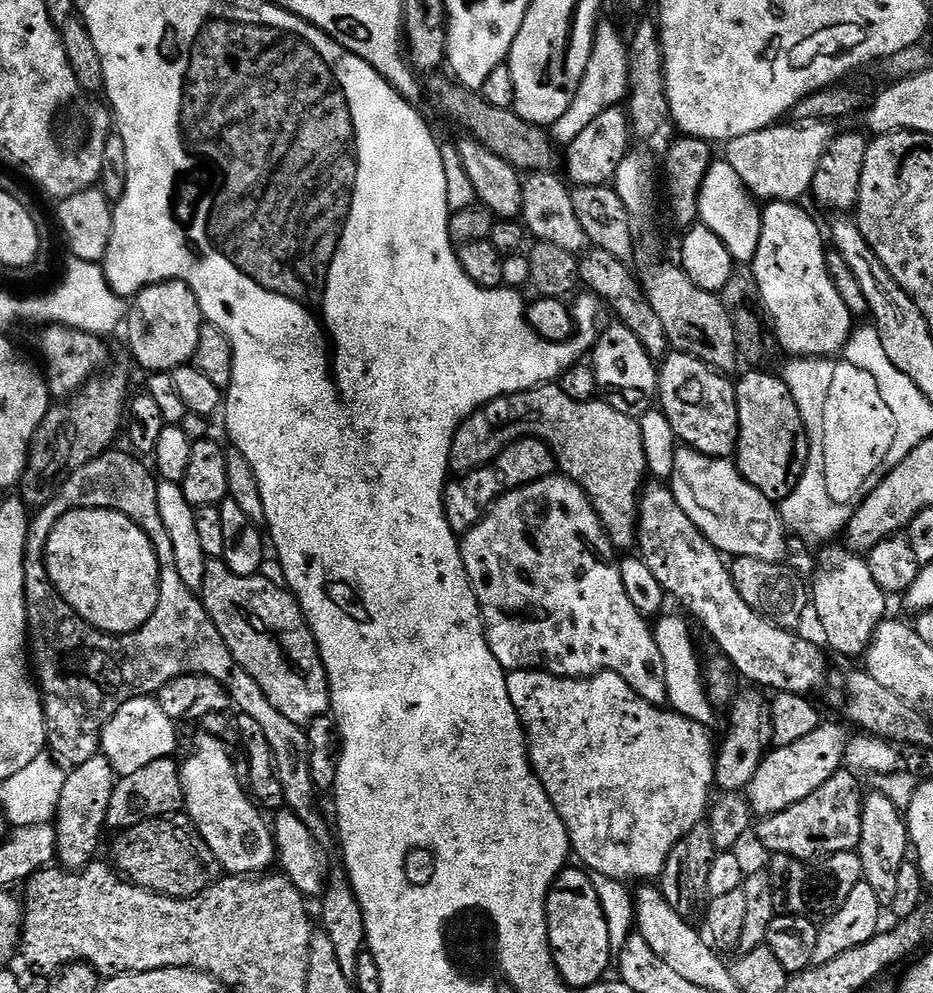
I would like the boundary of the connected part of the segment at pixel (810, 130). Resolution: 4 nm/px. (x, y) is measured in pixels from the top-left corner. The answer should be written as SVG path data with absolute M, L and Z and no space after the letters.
M784 122L763 128L760 132L727 141L726 163L734 166L738 178L757 201L796 202L801 199L799 196L809 195L812 170L820 161L828 141L833 139L832 128L828 122L809 123L807 126Z

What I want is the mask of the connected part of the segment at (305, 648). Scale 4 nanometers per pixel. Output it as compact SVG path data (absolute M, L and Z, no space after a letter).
M209 559L202 589L204 608L210 614L214 626L218 626L218 634L222 634L238 666L242 666L242 670L246 670L246 674L250 674L250 678L258 684L262 694L270 700L270 706L274 706L274 710L290 722L307 726L311 720L316 720L329 711L328 675L324 673L324 664L320 661L316 639L313 638L308 623L304 621L304 611L301 610L295 596L279 583L271 584L262 577L260 574L235 576L225 566L223 559Z

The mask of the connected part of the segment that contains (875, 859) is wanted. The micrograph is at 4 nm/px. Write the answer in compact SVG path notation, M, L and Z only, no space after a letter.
M872 790L869 796L867 793L863 797L860 809L862 834L858 851L864 871L863 883L869 884L874 889L874 895L882 906L891 906L898 886L898 870L910 856L908 826L901 809L879 790Z

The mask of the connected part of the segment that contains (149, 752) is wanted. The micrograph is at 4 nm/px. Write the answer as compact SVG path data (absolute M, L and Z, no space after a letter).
M139 696L127 700L117 712L109 718L98 737L99 751L108 759L117 777L135 774L142 766L150 762L167 760L176 748L177 721L166 718L162 708L152 696Z

